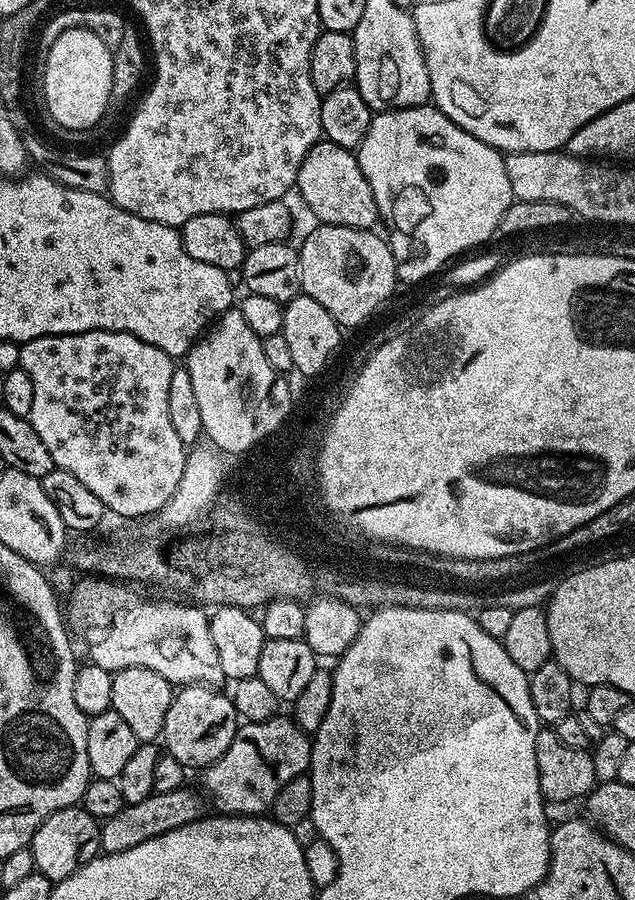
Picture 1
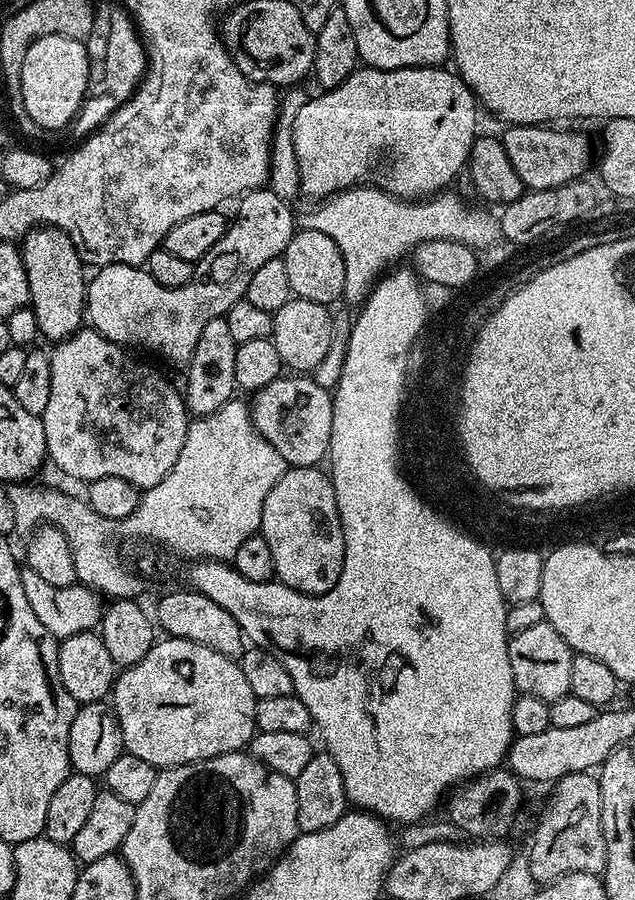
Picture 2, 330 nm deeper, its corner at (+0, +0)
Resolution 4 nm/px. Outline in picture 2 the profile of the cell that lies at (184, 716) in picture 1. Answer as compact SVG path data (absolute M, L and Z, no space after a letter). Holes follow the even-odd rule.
M175 638L157 639L142 662L123 669L117 675L110 693L110 704L116 713L124 751L134 754L134 758L143 758L158 770L241 751L258 731L256 702L256 696L233 657L218 654L218 650L210 650L210 646L198 642Z

